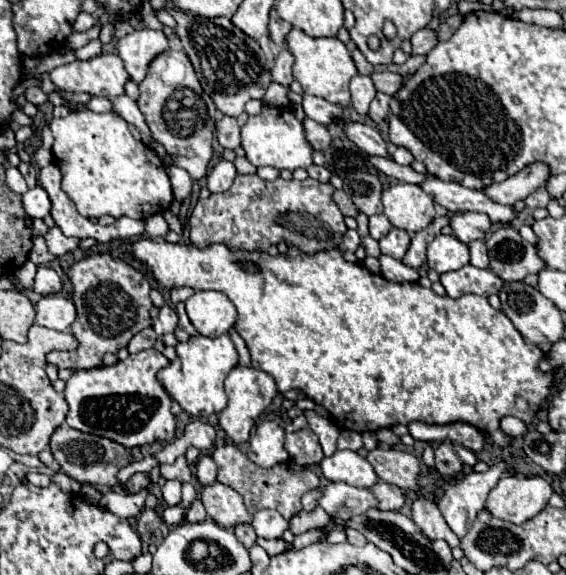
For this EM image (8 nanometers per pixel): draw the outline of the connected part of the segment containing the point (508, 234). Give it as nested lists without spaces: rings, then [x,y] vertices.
[[[511,226],[495,230],[485,242],[489,250],[489,270],[503,282],[523,280],[527,274],[537,274],[545,268],[535,246],[523,240]]]

